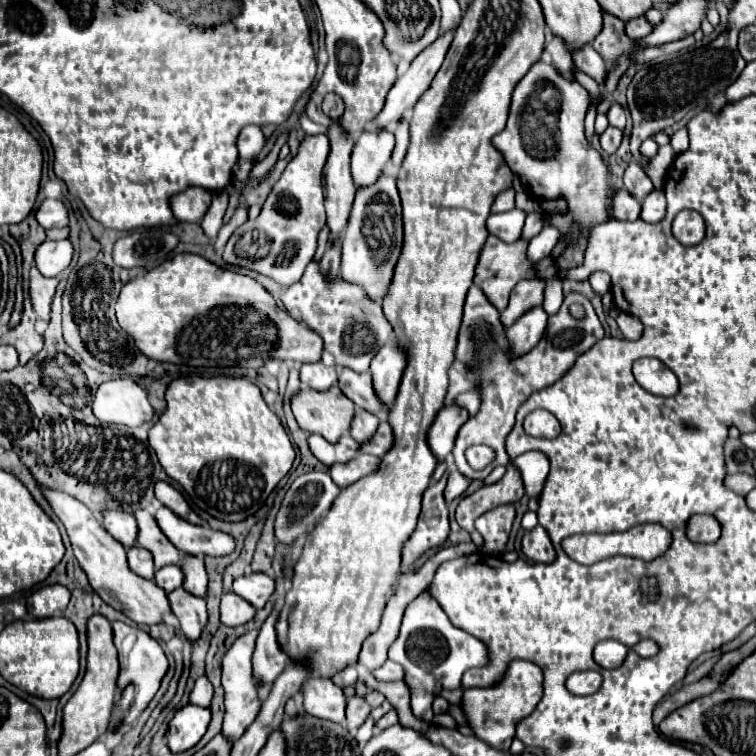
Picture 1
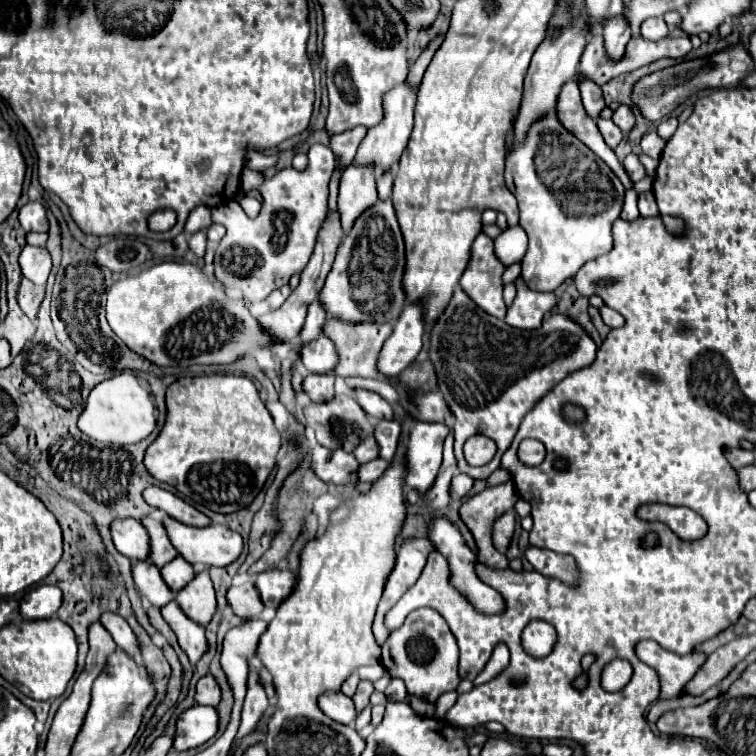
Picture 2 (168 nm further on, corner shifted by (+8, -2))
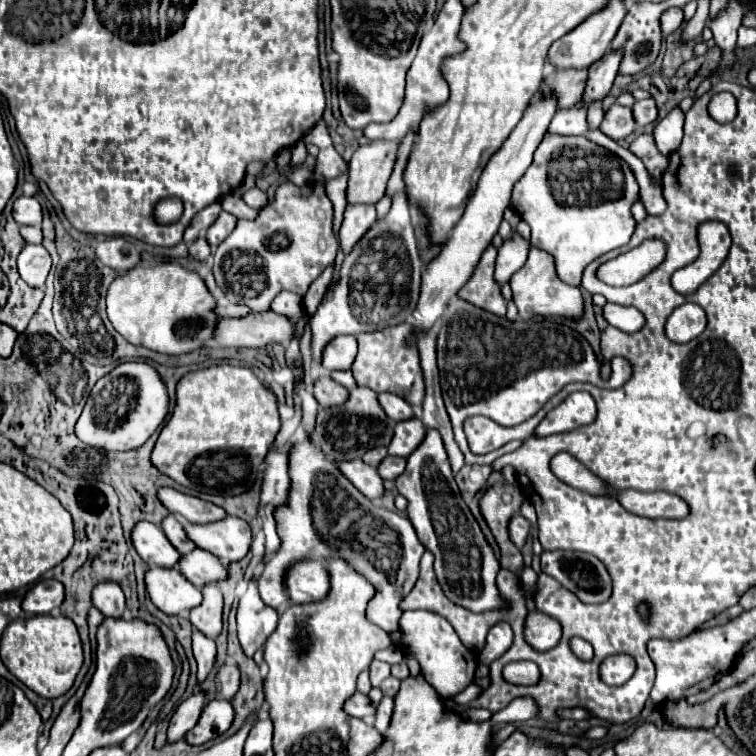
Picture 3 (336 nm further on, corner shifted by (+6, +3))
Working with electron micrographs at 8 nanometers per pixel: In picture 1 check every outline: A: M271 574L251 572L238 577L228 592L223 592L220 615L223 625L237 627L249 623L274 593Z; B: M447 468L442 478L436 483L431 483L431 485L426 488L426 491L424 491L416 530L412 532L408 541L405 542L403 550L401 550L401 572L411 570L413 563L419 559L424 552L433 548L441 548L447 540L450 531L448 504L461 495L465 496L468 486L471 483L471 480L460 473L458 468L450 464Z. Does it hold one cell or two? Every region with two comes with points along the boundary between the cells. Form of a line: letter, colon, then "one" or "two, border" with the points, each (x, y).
A: two, border (231, 589), (244, 599), (257, 610)
B: two, border (452, 466), (443, 491), (444, 500), (447, 504)

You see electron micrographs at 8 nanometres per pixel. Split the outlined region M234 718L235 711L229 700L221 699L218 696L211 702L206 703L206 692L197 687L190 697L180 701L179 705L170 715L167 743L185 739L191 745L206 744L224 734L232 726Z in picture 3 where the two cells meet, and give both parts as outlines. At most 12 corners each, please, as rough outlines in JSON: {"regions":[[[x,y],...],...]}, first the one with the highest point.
{"regions":[[[198,687],[170,715],[167,743],[185,739],[205,709]],[[218,696],[185,741],[206,744],[232,726],[232,703]]]}

